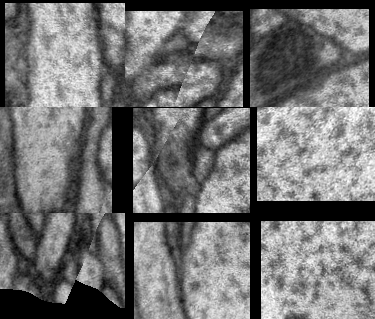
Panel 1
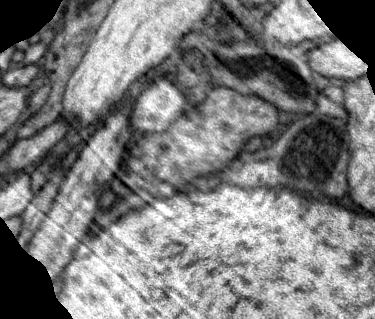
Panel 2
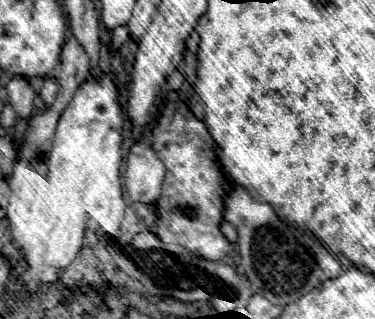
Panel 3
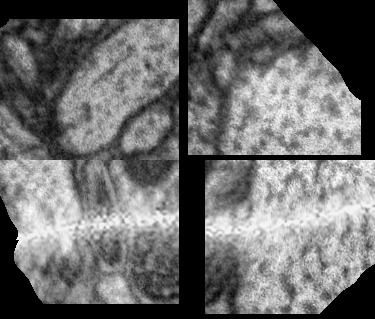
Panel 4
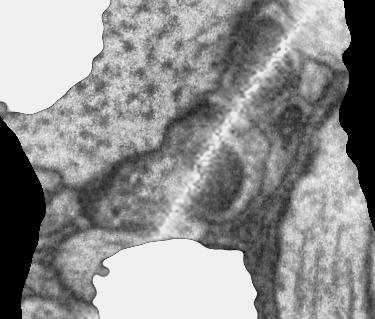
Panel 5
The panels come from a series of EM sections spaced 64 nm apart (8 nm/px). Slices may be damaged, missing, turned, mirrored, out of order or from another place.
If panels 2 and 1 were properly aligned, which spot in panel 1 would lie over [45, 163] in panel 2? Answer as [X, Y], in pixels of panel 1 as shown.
[70, 267]

